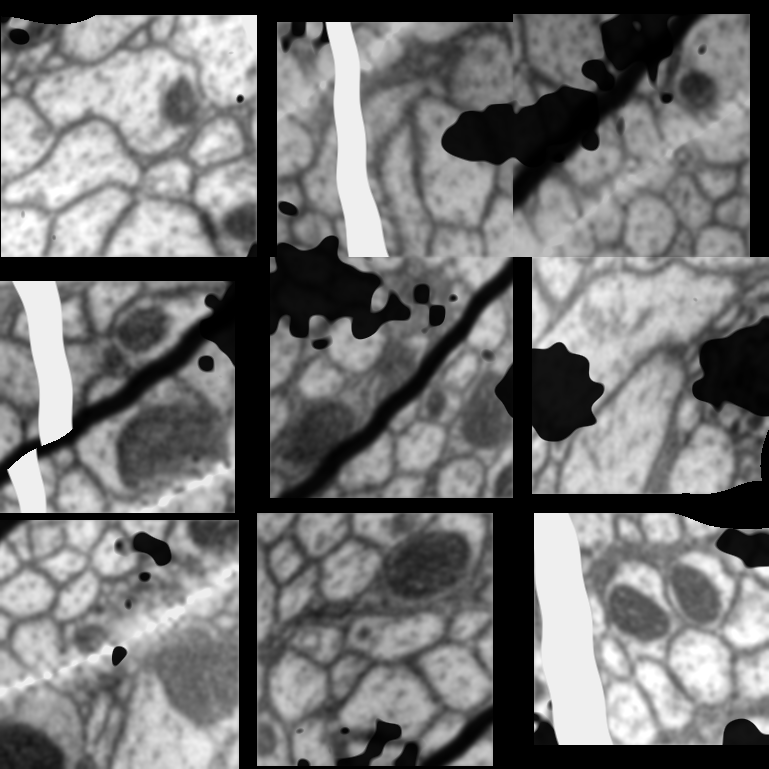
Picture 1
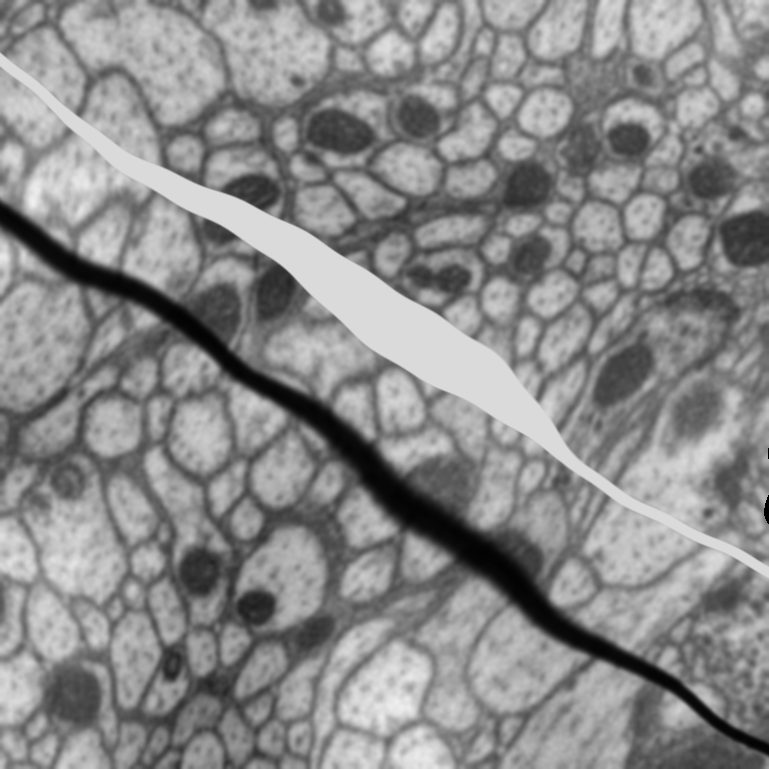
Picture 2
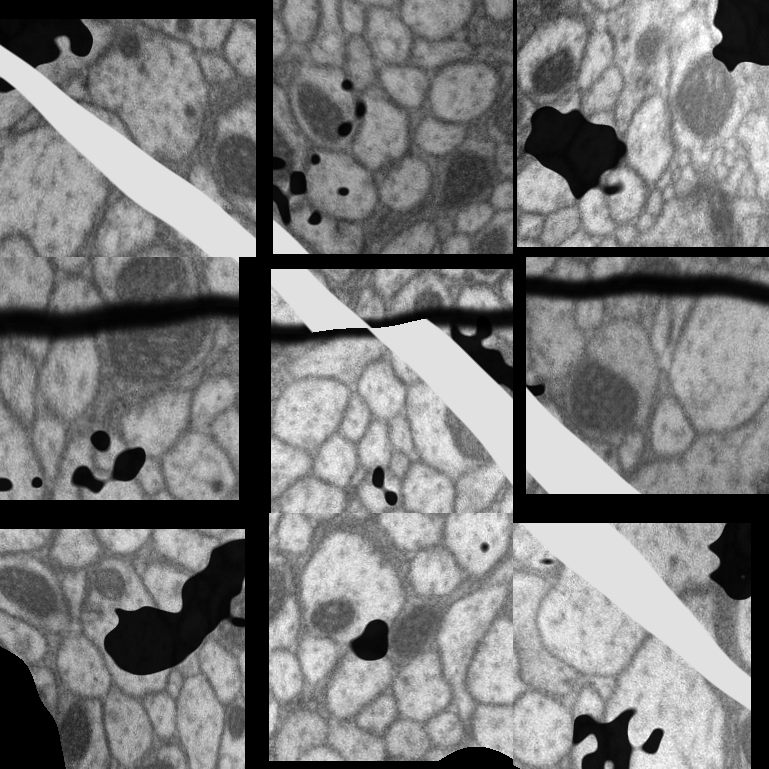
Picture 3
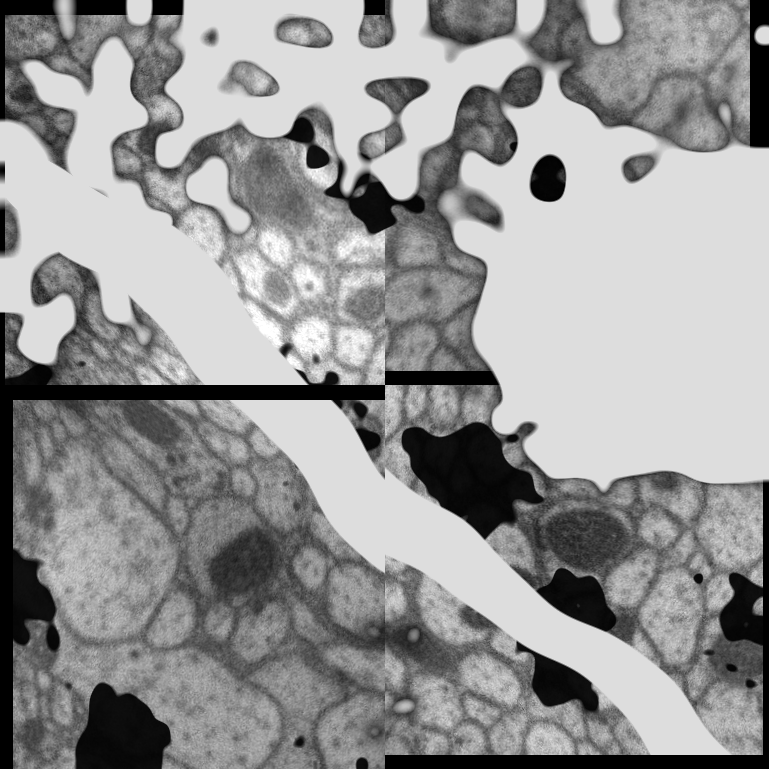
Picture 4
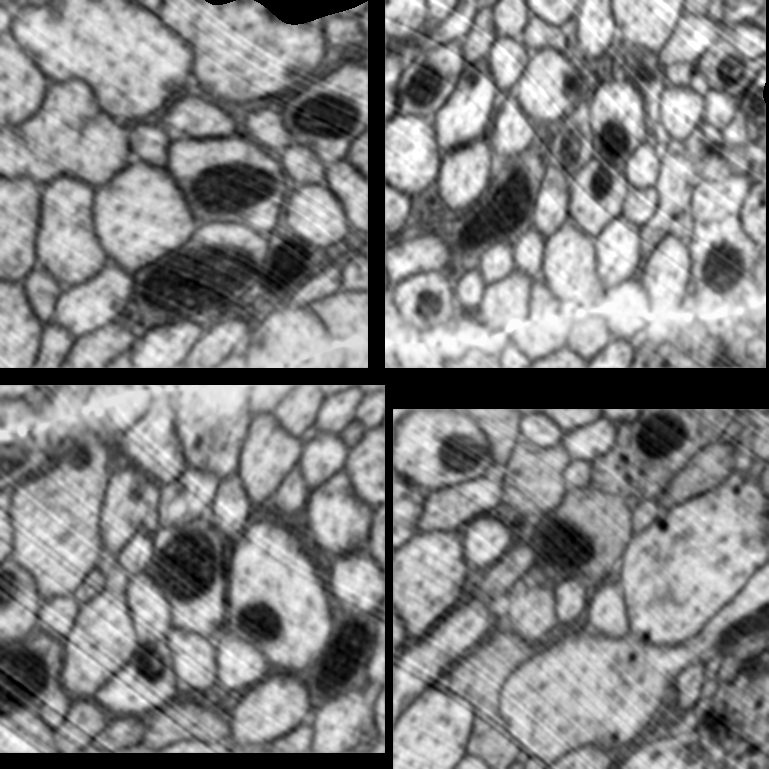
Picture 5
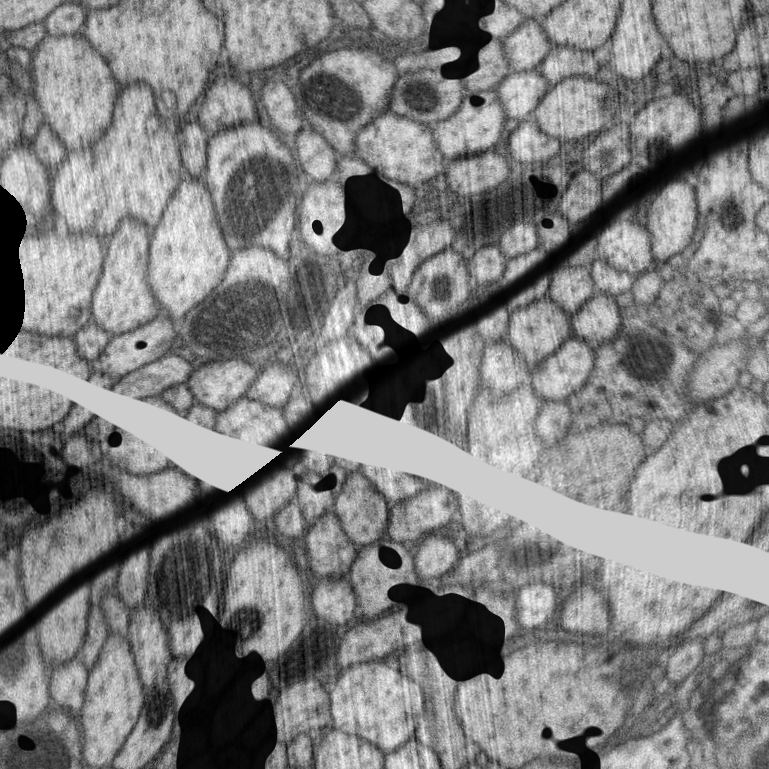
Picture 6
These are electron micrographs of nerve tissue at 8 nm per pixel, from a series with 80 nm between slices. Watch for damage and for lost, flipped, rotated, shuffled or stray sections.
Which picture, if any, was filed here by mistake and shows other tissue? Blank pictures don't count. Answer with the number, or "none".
none

